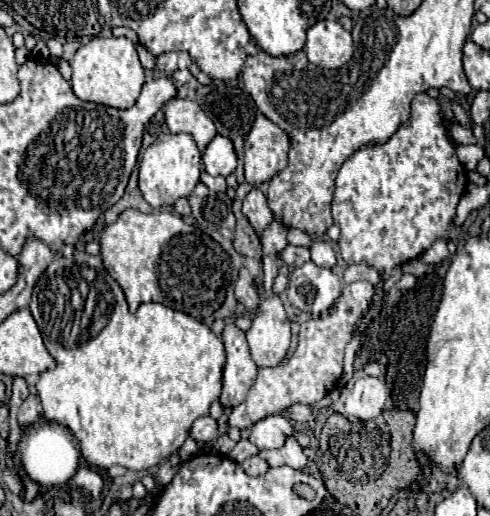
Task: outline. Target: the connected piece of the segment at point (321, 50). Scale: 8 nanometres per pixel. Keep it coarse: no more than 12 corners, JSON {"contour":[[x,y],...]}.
{"contour":[[336,19],[308,29],[310,63],[338,69],[350,61],[352,35]]}

